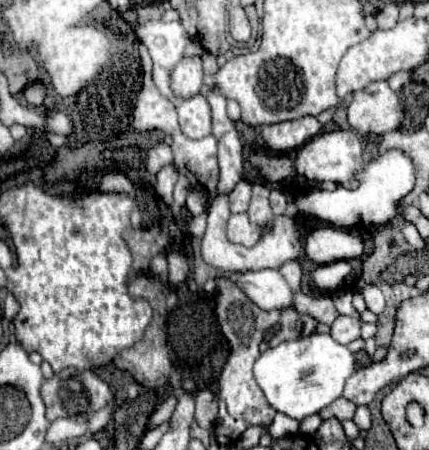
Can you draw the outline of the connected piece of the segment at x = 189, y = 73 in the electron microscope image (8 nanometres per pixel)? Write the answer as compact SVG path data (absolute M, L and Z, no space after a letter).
M191 58L191 60L181 60L177 68L173 68L171 76L171 88L177 98L189 98L201 94L201 84L203 84L203 68L201 68L201 58Z

